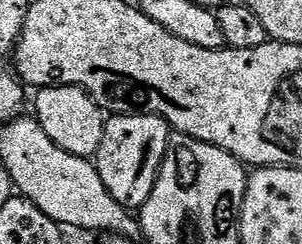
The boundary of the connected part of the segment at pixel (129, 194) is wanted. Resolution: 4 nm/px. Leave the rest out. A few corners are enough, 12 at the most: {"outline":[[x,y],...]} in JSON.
{"outline":[[155,114],[105,119],[94,163],[123,208],[139,210],[170,147]]}

